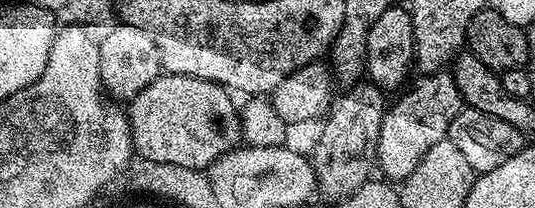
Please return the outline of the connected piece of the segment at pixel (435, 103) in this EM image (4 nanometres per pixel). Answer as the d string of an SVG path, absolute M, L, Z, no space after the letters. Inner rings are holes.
M439 71L423 76L421 80L422 82L415 89L407 88L405 90L407 93L395 105L393 102L387 108L382 120L378 136L376 165L380 173L382 169L381 176L391 183L401 183L408 175L412 175L412 171L416 171L416 163L420 163L420 159L424 159L424 155L428 155L428 151L432 151L432 147L436 147L436 143L449 138L452 119L456 119L456 115L460 115L460 111L464 107L462 96L454 82L453 72Z

